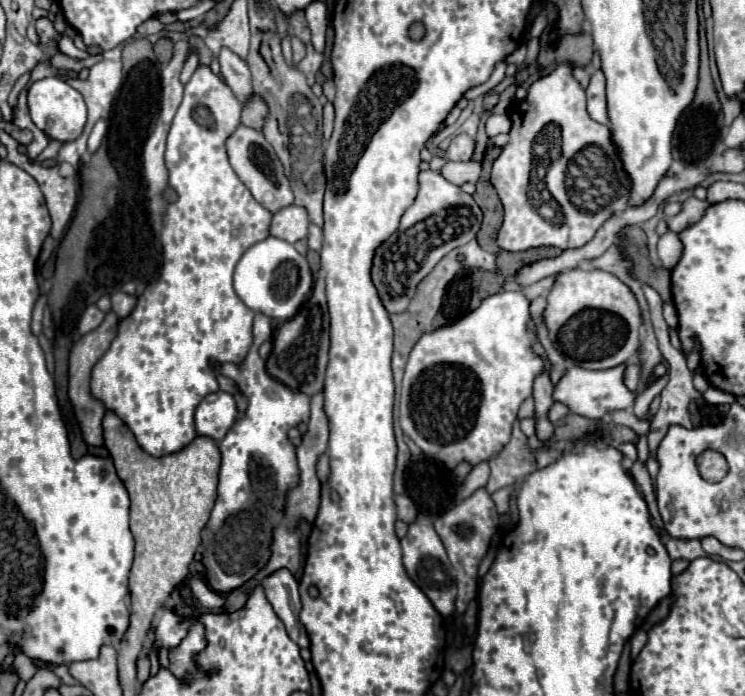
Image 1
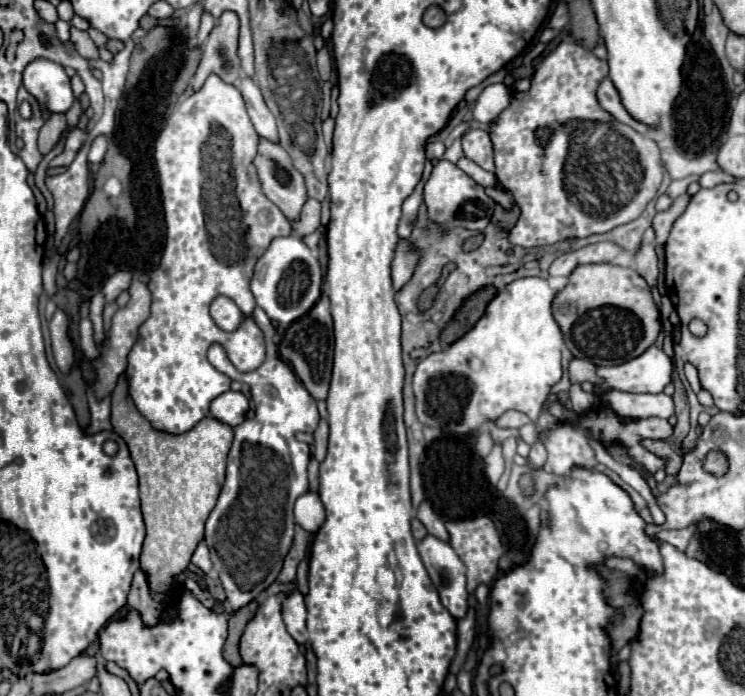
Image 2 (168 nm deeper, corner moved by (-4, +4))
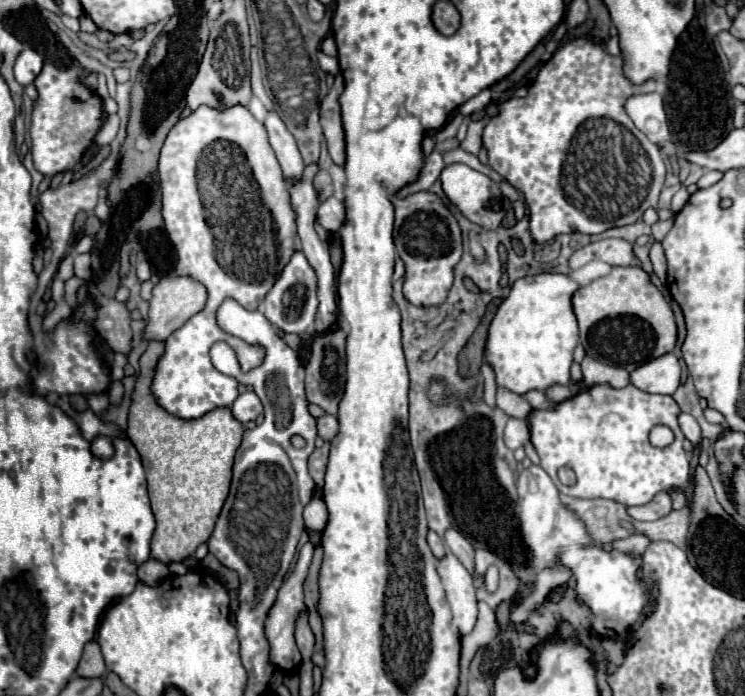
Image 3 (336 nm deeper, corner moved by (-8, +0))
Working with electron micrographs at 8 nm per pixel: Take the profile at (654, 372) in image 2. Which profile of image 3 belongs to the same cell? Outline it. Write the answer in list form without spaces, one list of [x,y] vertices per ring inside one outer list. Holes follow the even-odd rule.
[[[665,353],[635,371],[631,371],[631,385],[645,393],[659,393],[659,395],[673,395],[679,387],[681,379],[681,365],[673,353]]]

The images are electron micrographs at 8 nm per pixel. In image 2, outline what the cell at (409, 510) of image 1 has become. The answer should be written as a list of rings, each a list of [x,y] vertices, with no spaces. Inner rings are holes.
[[[425,501],[425,503],[421,503],[421,507],[419,507],[419,511],[417,511],[417,517],[419,517],[419,521],[427,527],[427,531],[433,535],[433,537],[437,537],[437,539],[441,539],[441,541],[449,541],[449,533],[447,533],[447,529],[445,529],[445,523],[441,521],[441,517],[431,509],[431,505]]]

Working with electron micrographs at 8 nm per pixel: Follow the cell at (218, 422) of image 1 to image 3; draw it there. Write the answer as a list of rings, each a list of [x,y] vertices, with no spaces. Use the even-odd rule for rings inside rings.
[[[245,391],[243,395],[235,399],[235,403],[231,405],[231,411],[233,411],[233,417],[245,425],[257,419],[263,413],[263,407],[261,407],[259,397],[253,391]]]

